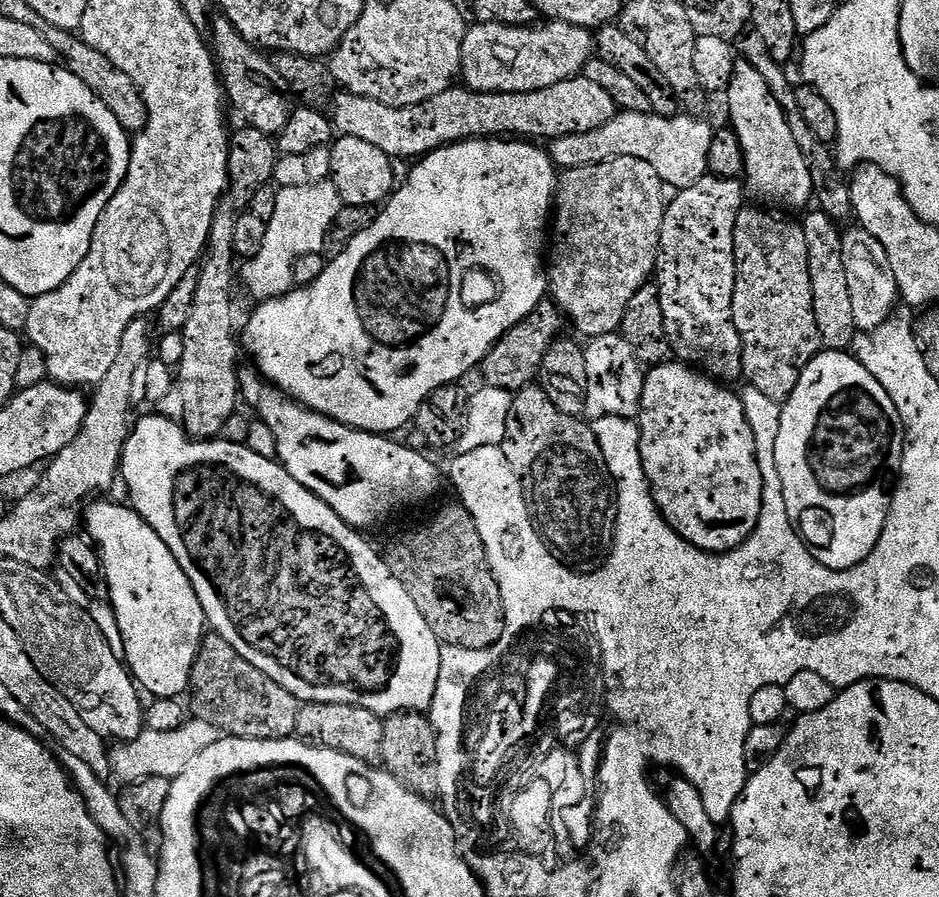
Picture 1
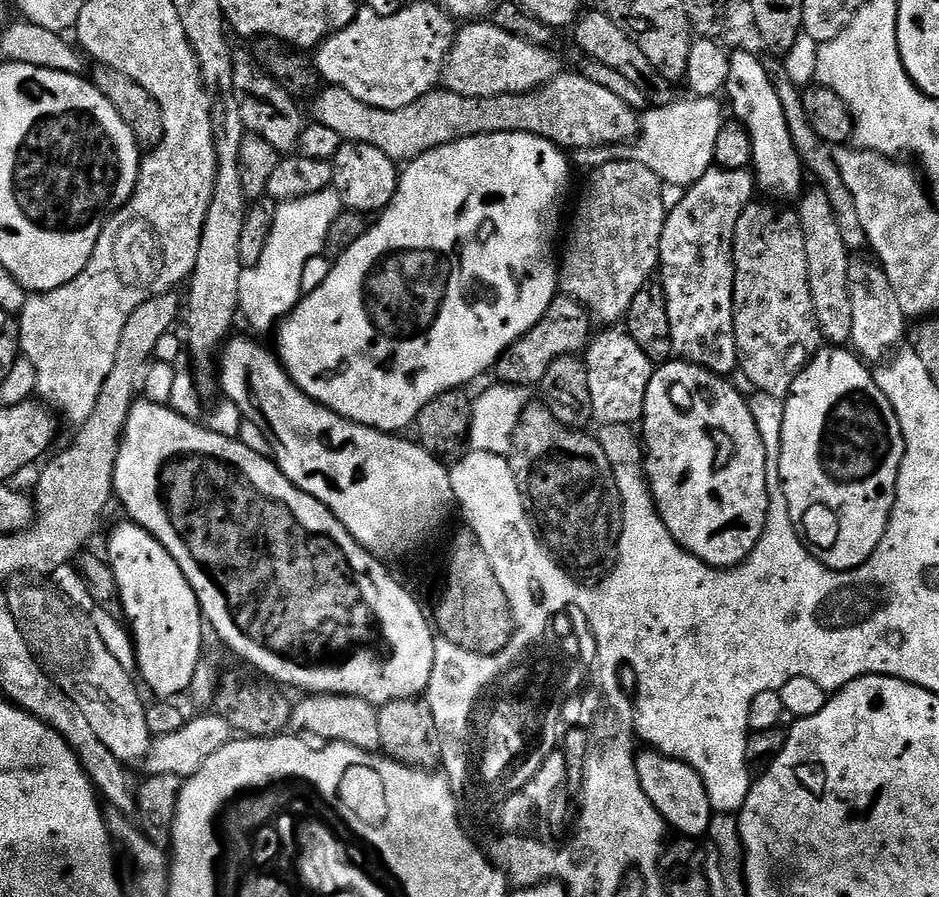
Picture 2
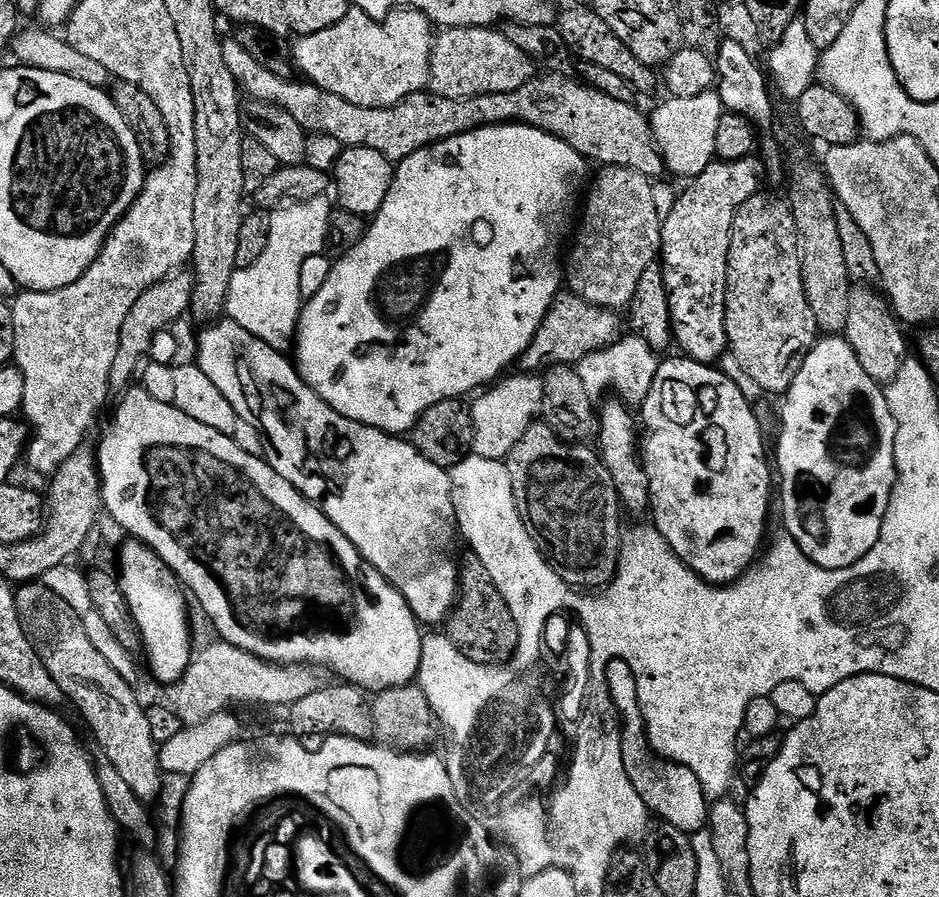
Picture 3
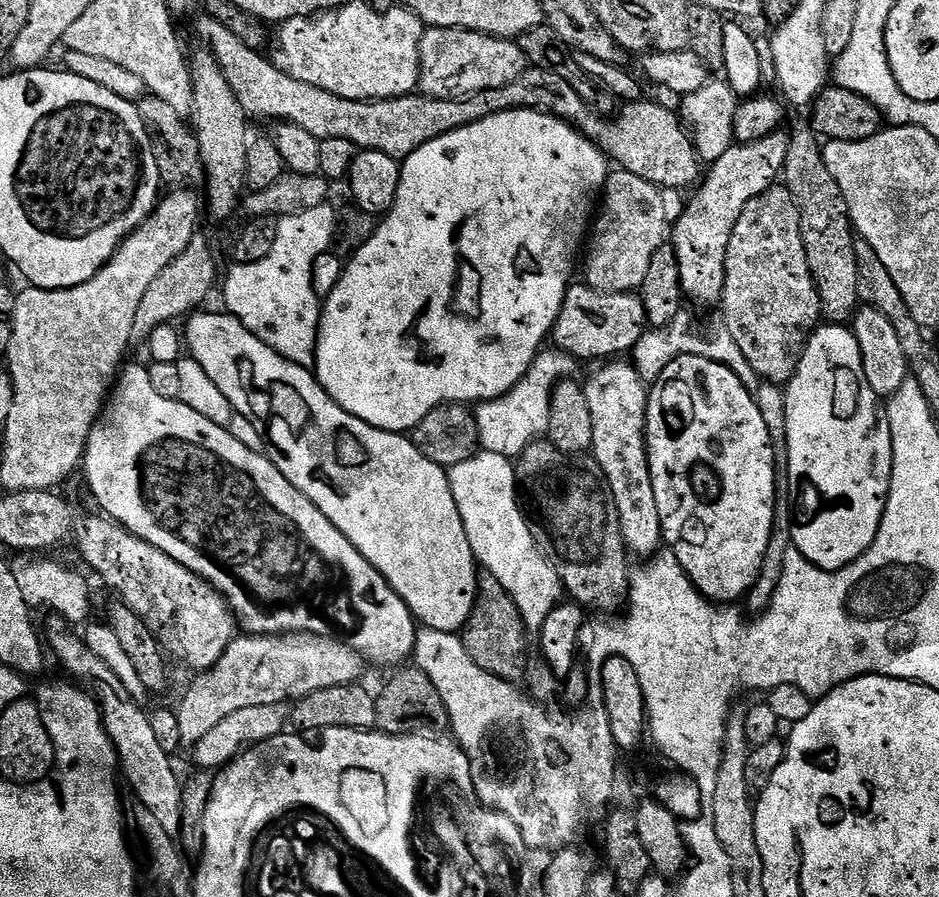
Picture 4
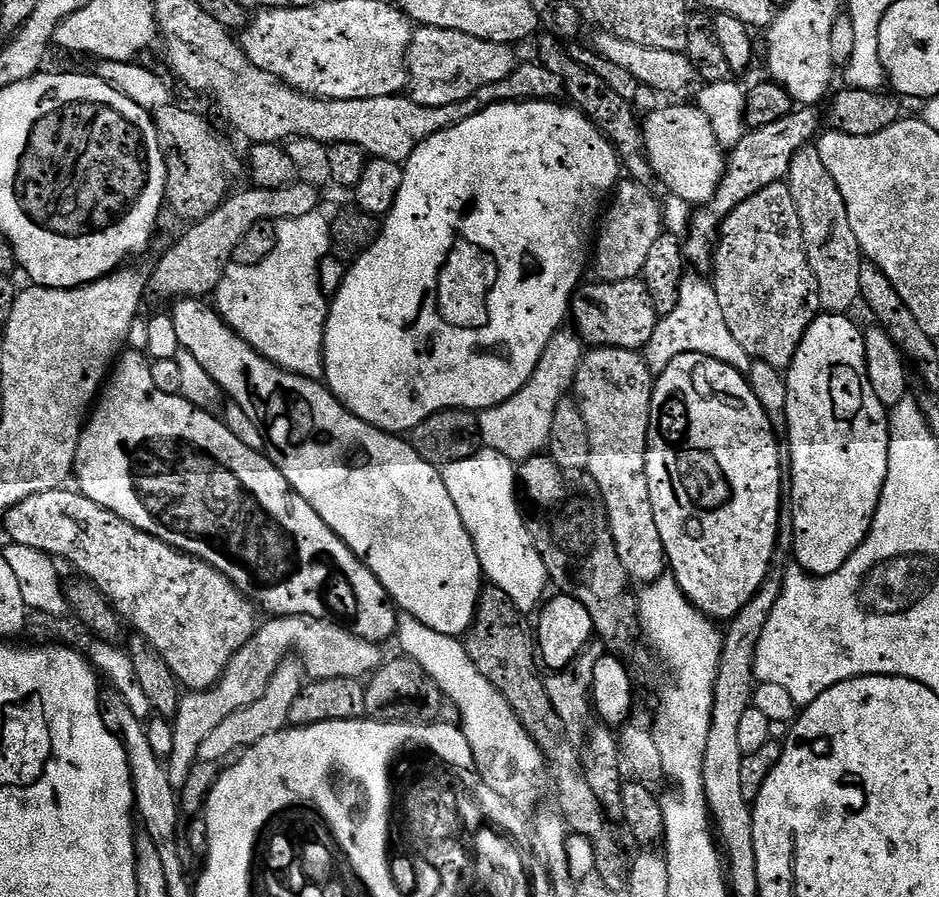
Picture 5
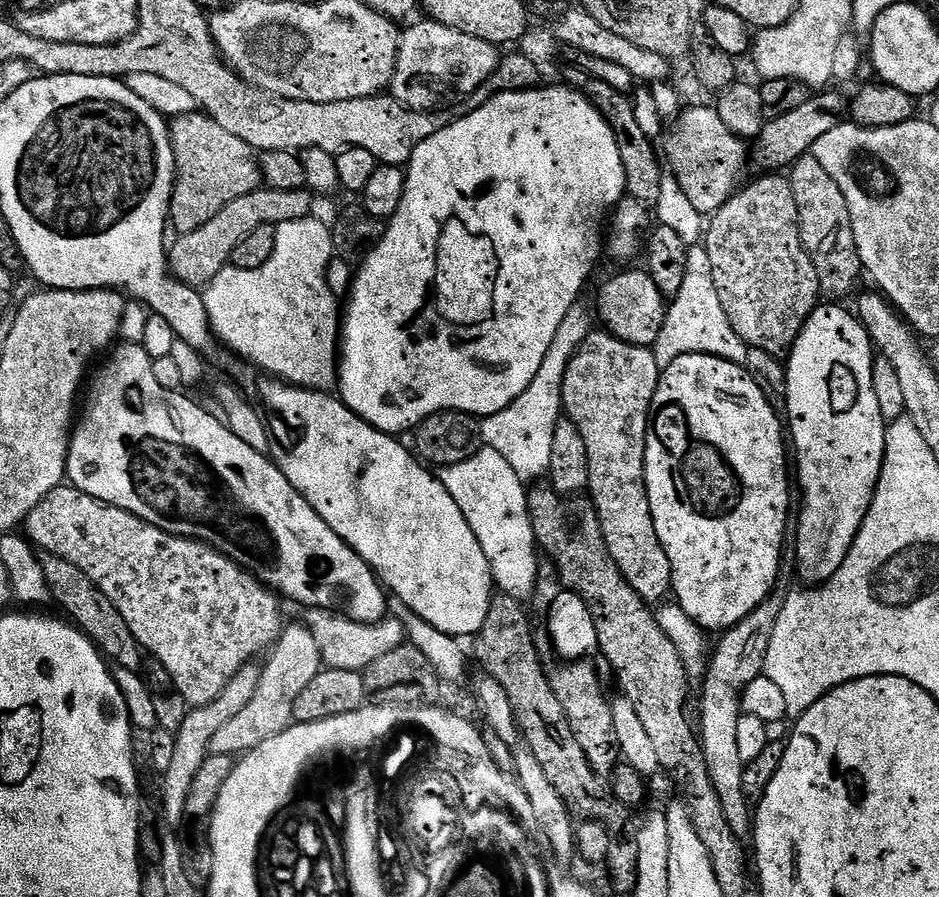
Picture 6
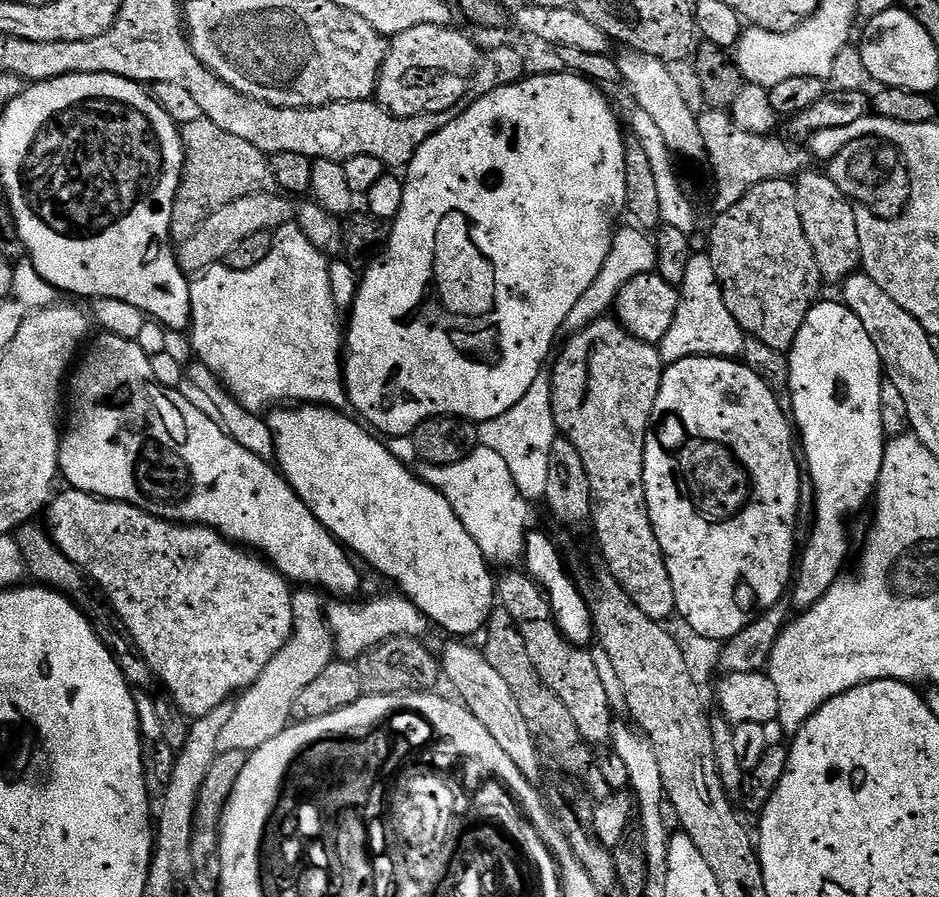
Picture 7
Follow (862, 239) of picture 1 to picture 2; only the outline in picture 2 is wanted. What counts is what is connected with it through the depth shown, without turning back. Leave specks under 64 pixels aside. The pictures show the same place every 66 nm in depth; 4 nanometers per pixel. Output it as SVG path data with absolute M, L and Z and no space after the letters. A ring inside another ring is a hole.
M864 258L853 259L849 263L848 279L850 284L851 310L853 311L853 329L851 331L851 347L861 359L867 363L878 364L887 359L898 343L903 343L908 318L898 303L898 296L890 285L889 276L879 263Z

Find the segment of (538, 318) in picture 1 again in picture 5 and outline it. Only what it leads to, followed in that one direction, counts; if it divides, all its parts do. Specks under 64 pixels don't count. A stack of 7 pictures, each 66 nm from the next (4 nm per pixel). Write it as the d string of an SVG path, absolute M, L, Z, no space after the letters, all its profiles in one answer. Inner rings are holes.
M643 279L595 283L585 283L572 295L570 316L576 319L574 328L580 339L585 345L597 348L625 348L631 352L644 350L650 342L658 317Z

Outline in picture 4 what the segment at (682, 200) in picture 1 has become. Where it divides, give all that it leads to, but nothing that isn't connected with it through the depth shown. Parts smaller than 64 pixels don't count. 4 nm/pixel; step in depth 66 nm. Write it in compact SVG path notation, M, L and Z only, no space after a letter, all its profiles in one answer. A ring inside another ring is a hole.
M777 130L766 138L758 138L758 142L733 143L722 158L711 161L709 168L712 169L709 172L707 169L706 175L691 193L692 201L677 218L676 229L670 232L671 246L678 256L682 290L689 301L719 305L724 289L726 246L730 244L734 222L738 222L738 214L742 214L746 202L758 198L758 194L770 190L781 179L787 145L788 132Z

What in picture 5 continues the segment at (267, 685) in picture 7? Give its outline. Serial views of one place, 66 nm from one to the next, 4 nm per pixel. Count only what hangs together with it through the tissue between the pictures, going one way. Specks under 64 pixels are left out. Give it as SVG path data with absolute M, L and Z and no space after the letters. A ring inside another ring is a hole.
M299 662L281 664L280 669L272 676L266 694L262 694L262 698L258 702L230 714L230 718L226 718L226 722L221 722L210 734L210 738L206 738L206 742L202 742L200 760L206 764L219 765L220 760L227 761L229 758L235 757L244 749L252 748L258 742L262 742L262 738L270 738L270 734L283 732L285 728L289 727L290 706L294 706L294 698L298 698L305 683L306 673L303 664Z

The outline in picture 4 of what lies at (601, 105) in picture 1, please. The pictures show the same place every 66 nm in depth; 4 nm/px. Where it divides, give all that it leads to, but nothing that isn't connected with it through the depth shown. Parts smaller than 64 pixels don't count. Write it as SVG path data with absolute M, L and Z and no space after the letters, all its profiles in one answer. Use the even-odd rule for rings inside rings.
M204 18L200 24L200 36L212 47L210 55L224 71L226 82L230 90L234 90L245 116L253 121L268 120L302 126L306 134L314 134L319 141L346 138L354 142L357 149L381 151L403 162L409 154L418 150L418 146L434 142L434 138L442 138L442 134L450 134L499 112L529 108L556 116L579 128L613 165L630 174L638 174L638 178L646 178L646 182L661 190L691 189L702 176L702 161L696 145L673 109L671 112L660 104L651 104L647 98L641 98L625 103L613 118L605 118L574 94L574 86L570 86L570 82L558 78L558 74L550 70L529 67L514 82L494 90L482 90L464 100L439 100L423 94L409 94L393 100L347 100L338 98L338 94L318 90L318 86L298 82L298 78L290 78L290 74L278 70L263 51L246 46L246 42L241 42L234 30L226 30L222 22Z

